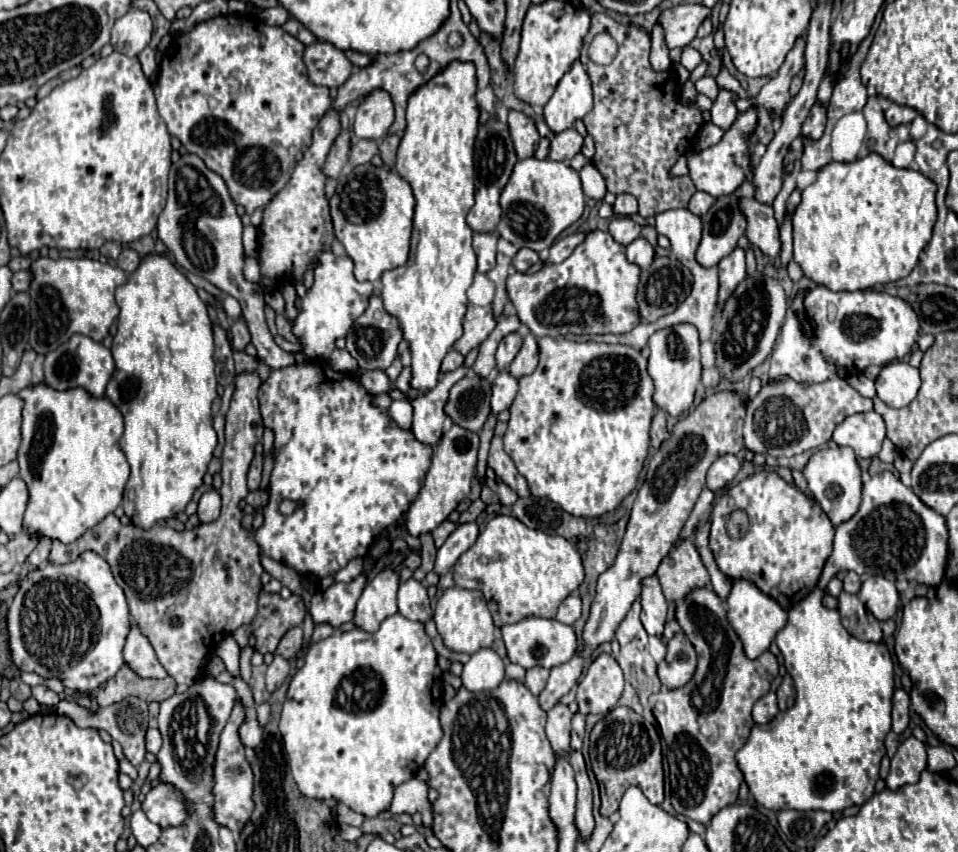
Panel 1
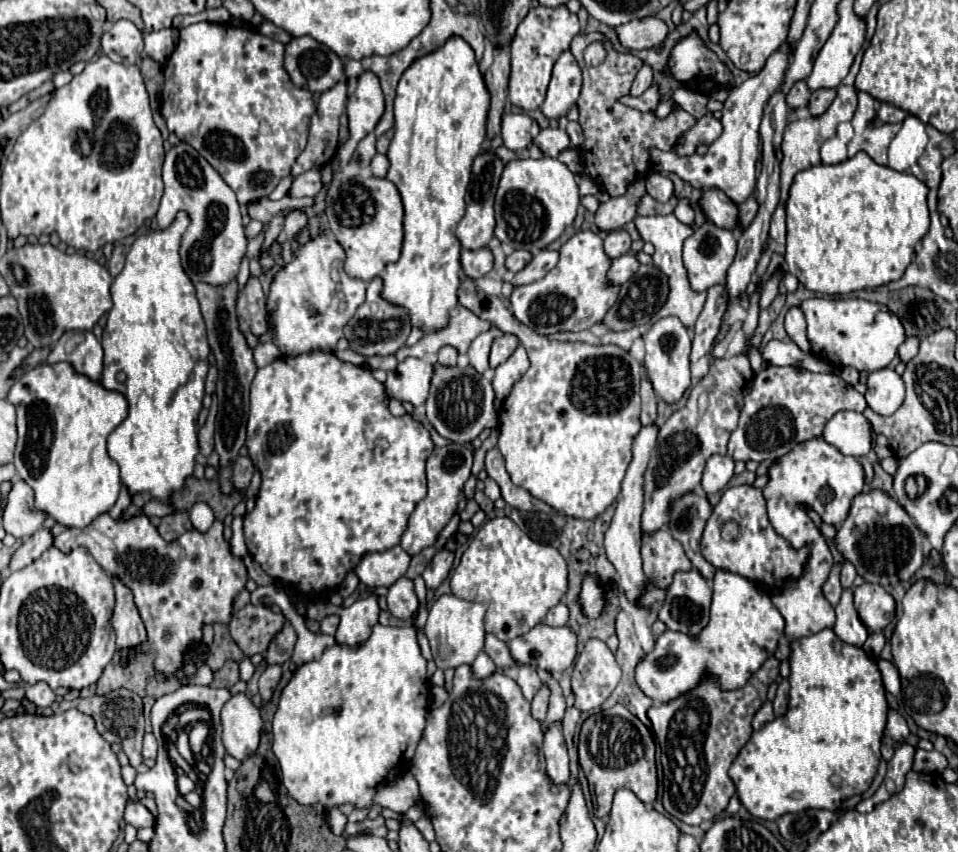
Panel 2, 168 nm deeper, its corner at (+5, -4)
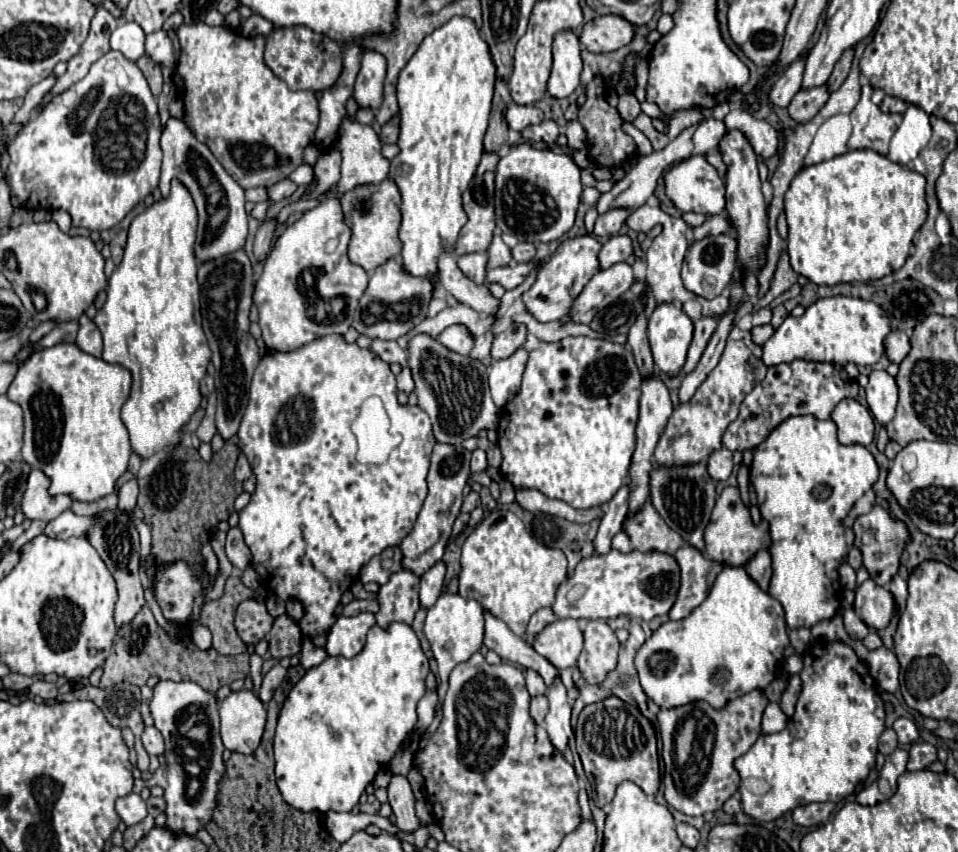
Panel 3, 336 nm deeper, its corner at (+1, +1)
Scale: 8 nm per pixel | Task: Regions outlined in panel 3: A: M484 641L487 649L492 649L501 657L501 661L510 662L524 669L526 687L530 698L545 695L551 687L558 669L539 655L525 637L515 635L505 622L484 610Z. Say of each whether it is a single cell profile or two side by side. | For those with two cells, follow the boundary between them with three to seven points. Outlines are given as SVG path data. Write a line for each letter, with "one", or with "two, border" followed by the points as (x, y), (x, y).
A: two, border (524, 670), (532, 668), (542, 678), (547, 687)

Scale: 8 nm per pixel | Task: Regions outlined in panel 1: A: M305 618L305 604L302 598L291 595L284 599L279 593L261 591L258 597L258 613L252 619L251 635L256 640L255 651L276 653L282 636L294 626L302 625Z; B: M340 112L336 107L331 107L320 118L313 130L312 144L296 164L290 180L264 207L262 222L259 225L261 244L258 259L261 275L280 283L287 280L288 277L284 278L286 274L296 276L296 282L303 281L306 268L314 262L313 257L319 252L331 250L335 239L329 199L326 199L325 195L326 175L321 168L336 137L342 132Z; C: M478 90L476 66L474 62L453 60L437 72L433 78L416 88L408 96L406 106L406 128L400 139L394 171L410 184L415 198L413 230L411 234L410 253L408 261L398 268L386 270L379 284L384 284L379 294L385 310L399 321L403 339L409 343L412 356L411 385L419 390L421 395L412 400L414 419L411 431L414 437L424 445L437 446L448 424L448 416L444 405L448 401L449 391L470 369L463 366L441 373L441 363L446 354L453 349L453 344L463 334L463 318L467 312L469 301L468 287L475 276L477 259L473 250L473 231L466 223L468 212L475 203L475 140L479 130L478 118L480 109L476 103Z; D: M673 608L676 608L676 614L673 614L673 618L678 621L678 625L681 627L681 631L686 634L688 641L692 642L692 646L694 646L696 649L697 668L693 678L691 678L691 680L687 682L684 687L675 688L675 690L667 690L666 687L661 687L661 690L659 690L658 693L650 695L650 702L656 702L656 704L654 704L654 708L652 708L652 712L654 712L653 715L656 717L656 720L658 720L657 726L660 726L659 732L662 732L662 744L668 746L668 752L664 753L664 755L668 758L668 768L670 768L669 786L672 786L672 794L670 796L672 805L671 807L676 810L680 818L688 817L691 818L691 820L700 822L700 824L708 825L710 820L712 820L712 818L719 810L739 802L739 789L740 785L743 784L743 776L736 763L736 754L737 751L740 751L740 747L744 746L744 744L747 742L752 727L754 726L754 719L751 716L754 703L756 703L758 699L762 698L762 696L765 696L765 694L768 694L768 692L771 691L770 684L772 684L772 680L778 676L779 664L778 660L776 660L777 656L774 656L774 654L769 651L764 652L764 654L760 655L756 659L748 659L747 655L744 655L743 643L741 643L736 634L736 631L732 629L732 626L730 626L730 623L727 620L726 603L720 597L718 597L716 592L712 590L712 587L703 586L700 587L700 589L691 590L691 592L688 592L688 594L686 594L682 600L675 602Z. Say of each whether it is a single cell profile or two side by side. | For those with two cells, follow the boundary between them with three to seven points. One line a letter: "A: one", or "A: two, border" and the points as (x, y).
A: one
B: one
C: two, border (442, 374), (435, 385), (421, 395)
D: one

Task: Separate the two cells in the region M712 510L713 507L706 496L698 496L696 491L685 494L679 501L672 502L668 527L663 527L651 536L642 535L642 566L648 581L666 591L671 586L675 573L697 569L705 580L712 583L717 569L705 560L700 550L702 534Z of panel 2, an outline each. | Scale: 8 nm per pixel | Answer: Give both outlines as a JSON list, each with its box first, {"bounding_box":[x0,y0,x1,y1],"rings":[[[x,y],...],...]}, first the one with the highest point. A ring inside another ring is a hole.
[{"bounding_box":[668,491,717,584],"rings":[[[694,491],[685,494],[679,501],[672,502],[671,519],[668,524],[671,535],[681,543],[694,569],[697,569],[710,584],[717,569],[701,555],[700,541],[712,510],[707,497],[700,497]]]},{"bounding_box":[641,527,694,591],"rings":[[[668,527],[651,536],[642,535],[641,556],[645,577],[663,591],[669,589],[675,573],[694,569]]]}]

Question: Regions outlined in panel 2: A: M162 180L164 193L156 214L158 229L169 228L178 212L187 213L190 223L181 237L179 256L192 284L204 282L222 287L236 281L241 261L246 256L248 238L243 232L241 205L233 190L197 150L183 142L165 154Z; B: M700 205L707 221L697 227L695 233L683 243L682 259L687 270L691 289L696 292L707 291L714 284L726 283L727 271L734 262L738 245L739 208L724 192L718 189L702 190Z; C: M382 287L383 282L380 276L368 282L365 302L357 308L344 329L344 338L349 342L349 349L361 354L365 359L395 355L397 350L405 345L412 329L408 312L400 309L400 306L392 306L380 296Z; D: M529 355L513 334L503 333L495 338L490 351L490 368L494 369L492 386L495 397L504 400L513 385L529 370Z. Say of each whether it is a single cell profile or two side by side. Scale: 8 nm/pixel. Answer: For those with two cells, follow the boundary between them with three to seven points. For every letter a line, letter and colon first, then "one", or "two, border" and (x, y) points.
A: one
B: two, border (707, 219), (718, 226), (730, 229), (736, 234)
C: one
D: two, border (519, 345), (505, 361), (493, 368)

